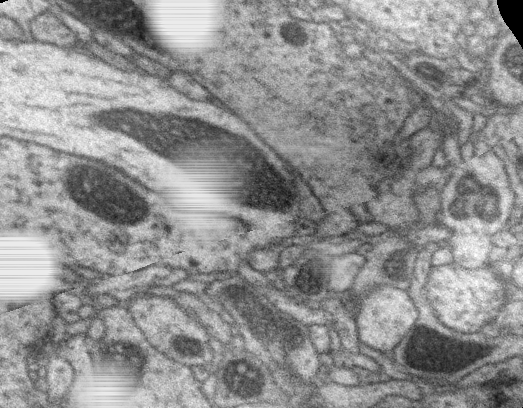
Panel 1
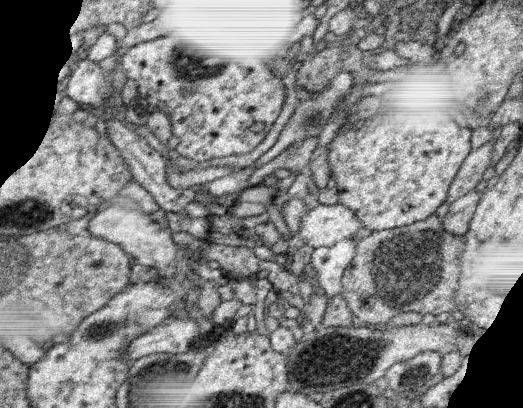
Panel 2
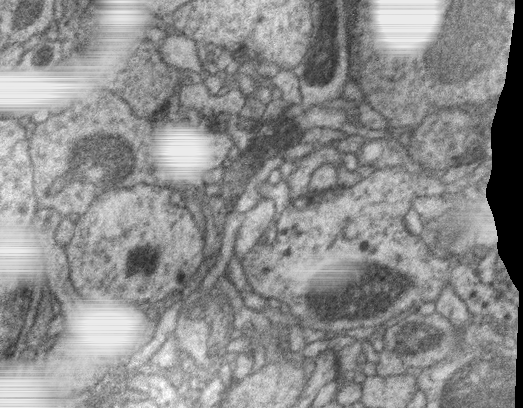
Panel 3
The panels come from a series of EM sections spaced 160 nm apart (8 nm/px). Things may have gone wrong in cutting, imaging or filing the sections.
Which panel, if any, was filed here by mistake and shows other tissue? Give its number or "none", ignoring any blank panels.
none

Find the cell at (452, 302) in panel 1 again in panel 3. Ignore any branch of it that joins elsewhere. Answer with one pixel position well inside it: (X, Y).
(133, 244)

